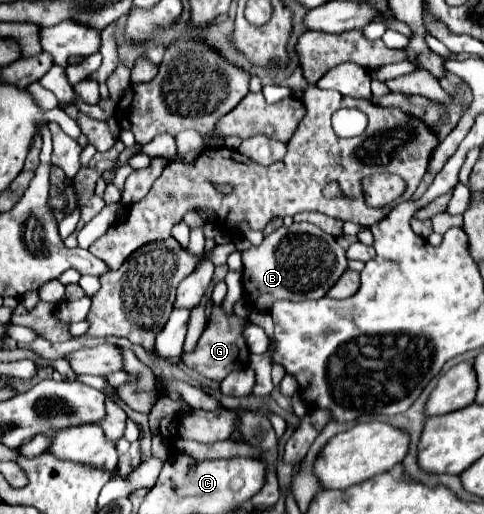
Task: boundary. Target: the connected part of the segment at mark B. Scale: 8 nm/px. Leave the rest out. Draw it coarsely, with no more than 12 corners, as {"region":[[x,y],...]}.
{"region":[[312,223],[278,227],[242,253],[244,299],[320,299],[348,269]]}

